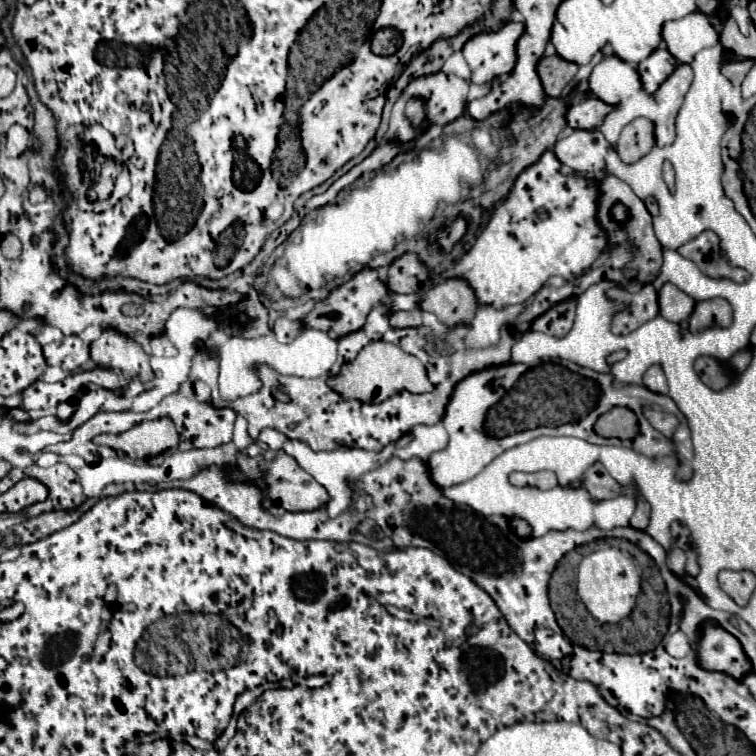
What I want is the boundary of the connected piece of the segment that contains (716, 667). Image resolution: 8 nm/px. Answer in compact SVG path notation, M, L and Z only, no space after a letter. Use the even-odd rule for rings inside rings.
M712 620L702 624L696 662L704 670L726 672L736 680L742 680L748 672L752 672L752 662L748 660L746 652L742 652L738 638L730 632L722 632L722 628L718 628L718 624Z

